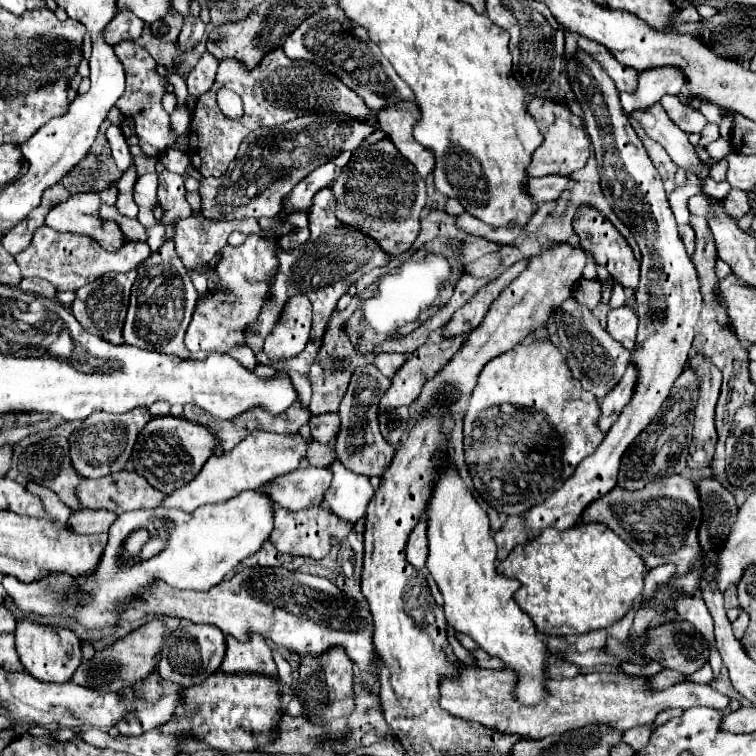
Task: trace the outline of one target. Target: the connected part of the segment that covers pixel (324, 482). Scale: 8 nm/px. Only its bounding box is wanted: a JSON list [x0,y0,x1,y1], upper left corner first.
[260,465,332,511]

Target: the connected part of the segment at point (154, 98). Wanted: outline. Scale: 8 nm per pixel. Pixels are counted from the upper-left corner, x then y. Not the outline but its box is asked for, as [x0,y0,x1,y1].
[114,41,174,157]

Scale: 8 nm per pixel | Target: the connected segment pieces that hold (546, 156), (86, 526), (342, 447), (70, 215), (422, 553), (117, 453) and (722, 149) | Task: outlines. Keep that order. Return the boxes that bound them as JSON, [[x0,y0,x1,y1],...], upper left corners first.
[[526,99,590,177],[68,509,116,533],[336,365,396,477],[46,181,124,251],[406,519,428,569],[70,407,150,479],[708,137,734,159]]

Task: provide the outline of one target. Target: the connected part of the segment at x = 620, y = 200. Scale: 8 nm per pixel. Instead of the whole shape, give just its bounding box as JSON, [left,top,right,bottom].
[522,51,702,531]

